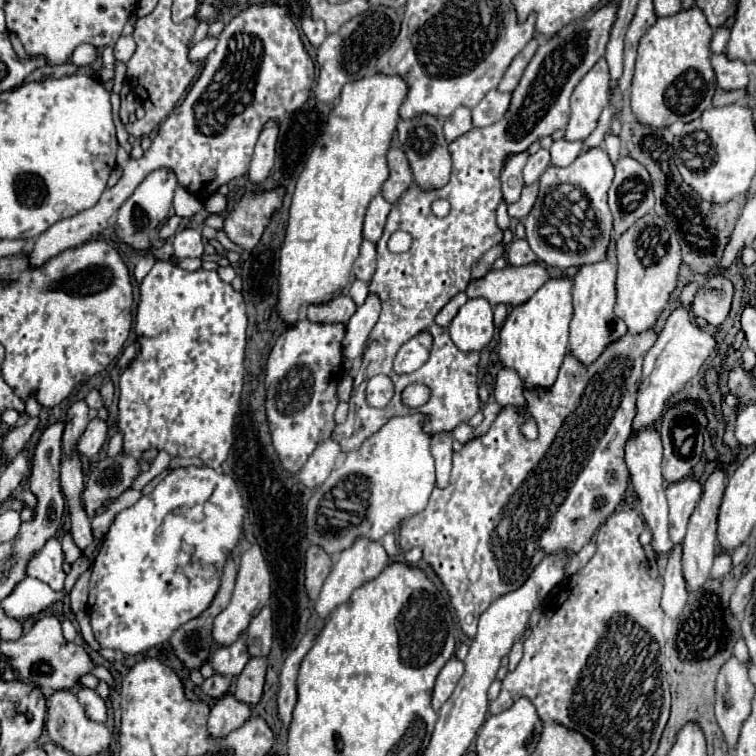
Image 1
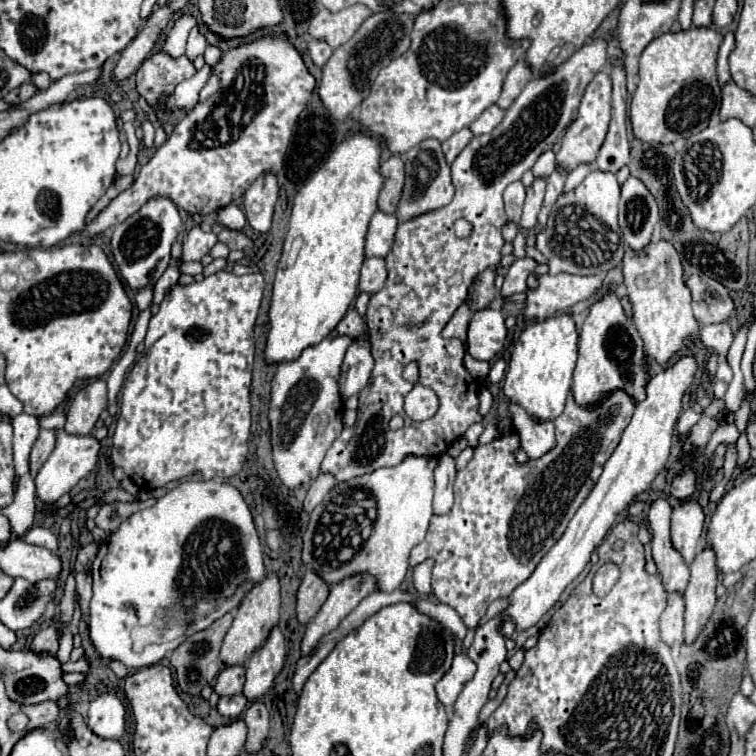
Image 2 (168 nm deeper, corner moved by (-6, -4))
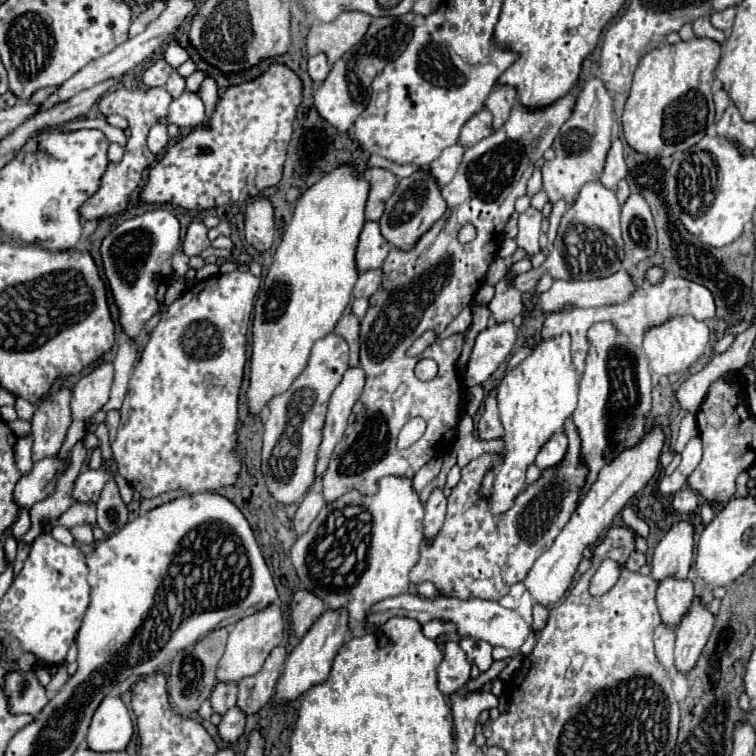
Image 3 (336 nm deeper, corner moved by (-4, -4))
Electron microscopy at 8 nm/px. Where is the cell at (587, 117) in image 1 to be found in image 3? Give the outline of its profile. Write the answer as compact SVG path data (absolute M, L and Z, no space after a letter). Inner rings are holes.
M593 77L581 89L573 115L569 117L569 121L565 121L553 143L555 159L545 161L543 165L543 189L547 191L551 203L559 199L565 199L567 203L575 201L579 189L587 181L595 181L599 177L599 171L603 169L605 155L611 145L611 127L613 127L613 99L605 89L603 81Z

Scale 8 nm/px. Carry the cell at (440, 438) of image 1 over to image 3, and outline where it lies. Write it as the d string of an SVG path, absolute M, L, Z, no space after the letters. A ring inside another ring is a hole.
M433 489L433 493L425 503L425 519L423 519L427 539L431 539L441 529L445 513L447 513L447 497L443 495L441 489Z

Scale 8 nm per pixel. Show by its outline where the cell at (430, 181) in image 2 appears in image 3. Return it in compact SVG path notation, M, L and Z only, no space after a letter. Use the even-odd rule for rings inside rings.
M417 169L411 177L399 179L395 193L385 203L385 213L379 219L383 237L399 249L413 247L415 239L419 239L419 235L423 235L423 231L427 231L427 227L431 227L445 213L445 209L447 201L441 195L437 179L431 175L429 169Z

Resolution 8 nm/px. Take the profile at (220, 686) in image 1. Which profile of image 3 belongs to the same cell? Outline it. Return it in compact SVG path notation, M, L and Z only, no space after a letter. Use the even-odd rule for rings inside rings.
M237 705L221 715L219 735L223 737L223 741L235 743L239 739L239 735L243 733L243 729L245 729L245 713Z

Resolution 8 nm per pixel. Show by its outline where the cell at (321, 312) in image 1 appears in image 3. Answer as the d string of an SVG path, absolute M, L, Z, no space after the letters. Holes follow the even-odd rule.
M345 313L335 325L335 335L343 337L349 343L349 365L355 367L359 363L359 319L353 313Z

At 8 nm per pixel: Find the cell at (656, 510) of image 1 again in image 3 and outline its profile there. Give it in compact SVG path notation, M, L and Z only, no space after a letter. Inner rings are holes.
M667 577L657 587L657 607L663 623L677 625L683 613L689 609L693 593L693 583L689 579Z

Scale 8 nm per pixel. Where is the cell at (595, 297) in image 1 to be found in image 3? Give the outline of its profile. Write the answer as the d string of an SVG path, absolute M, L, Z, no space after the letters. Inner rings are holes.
M611 321L595 323L587 331L587 341L589 351L579 381L579 401L573 411L573 423L581 435L581 459L589 467L581 497L603 465L641 439L647 413L651 411L651 375L645 353L621 335Z

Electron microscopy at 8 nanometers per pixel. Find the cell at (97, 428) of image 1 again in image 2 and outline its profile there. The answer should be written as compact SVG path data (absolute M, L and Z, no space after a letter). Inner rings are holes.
M49 413L49 415L41 415L39 417L39 425L43 429L55 429L57 431L57 445L55 451L51 453L51 457L43 463L43 467L39 469L37 477L35 477L35 487L37 487L37 497L43 503L55 503L61 495L69 493L79 479L83 479L89 471L93 471L93 467L97 465L97 455L99 455L99 441L91 435L85 437L75 437L75 435L67 435L63 431L63 413Z

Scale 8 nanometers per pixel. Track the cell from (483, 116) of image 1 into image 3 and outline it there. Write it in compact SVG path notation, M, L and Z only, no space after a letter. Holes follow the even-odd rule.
M483 109L479 111L477 115L473 115L465 127L461 129L461 137L459 137L459 143L463 143L463 147L469 147L469 145L475 145L477 141L485 139L487 135L493 133L493 115L489 109Z

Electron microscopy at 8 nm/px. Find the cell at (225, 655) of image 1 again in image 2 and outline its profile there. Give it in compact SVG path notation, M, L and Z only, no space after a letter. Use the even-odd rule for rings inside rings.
M235 665L235 667L225 667L213 685L213 691L219 697L231 697L231 695L239 695L243 691L243 683L245 683L245 667L243 665Z

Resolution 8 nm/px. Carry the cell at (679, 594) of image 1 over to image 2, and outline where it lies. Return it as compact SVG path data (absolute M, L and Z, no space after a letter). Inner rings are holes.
M671 593L665 611L659 619L659 631L663 643L673 647L675 643L683 643L683 611L685 603L679 593Z

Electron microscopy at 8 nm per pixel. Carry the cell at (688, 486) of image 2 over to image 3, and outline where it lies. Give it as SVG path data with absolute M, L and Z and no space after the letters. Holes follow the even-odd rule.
M677 491L673 495L673 509L679 513L693 513L699 505L699 497L695 491Z

